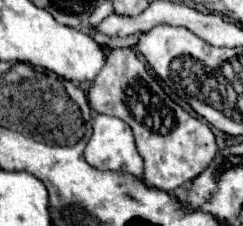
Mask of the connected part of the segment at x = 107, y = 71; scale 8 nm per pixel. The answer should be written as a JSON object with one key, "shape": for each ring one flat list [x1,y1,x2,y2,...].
{"shape":[[112,48,106,52,104,68,90,84,88,102,94,112,116,116,132,128,136,150,144,160,142,180,148,188,166,192,180,188,196,178,218,152,210,126,178,106,132,48]]}

